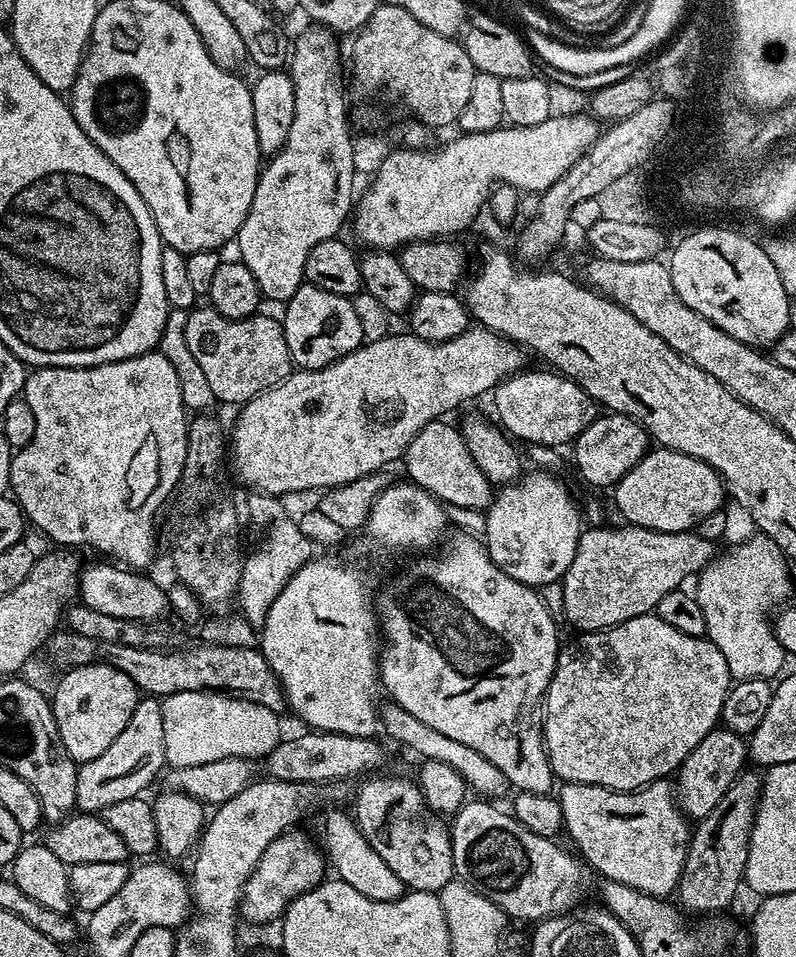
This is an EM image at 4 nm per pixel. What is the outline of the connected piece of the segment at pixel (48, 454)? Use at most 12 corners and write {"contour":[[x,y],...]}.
{"contour":[[159,350],[38,368],[27,523],[144,570],[189,413]]}

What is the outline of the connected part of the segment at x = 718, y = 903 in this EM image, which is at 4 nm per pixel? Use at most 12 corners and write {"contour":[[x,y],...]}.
{"contour":[[741,772],[695,825],[678,885],[685,913],[723,913],[742,888],[760,801]]}

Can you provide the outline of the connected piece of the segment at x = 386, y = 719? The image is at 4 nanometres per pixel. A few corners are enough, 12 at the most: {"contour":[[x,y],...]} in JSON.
{"contour":[[388,702],[382,732],[417,752],[446,762],[488,802],[507,797],[506,774],[478,750],[426,726]]}

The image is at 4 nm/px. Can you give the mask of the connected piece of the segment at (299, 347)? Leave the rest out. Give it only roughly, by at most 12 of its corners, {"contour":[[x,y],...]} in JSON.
{"contour":[[307,282],[283,305],[297,369],[325,368],[365,343],[347,296]]}

